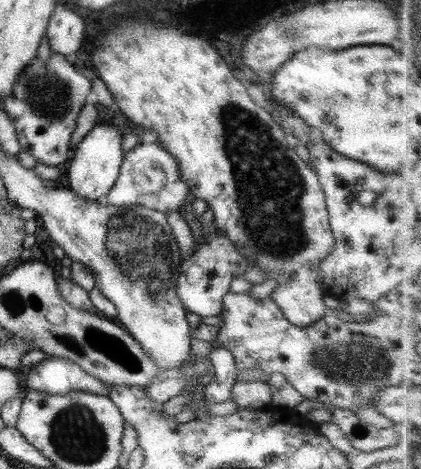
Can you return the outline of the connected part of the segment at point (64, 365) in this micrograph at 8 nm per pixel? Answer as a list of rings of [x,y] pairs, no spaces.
[[[51,356],[41,360],[22,379],[25,390],[37,390],[51,395],[65,395],[72,391],[109,395],[107,383],[85,373],[67,358]]]

